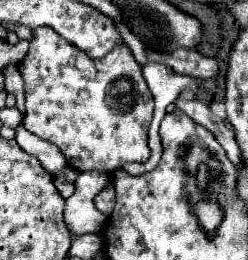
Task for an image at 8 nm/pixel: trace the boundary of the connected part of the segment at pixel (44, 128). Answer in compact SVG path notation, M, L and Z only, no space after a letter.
M39 26L33 30L31 48L19 64L19 72L25 84L25 128L35 136L55 144L71 168L79 172L103 170L111 174L129 162L145 162L149 158L147 130L153 118L153 96L149 94L141 66L125 42L115 46L107 56L93 60L77 46L71 46L71 42L67 42L55 30Z

